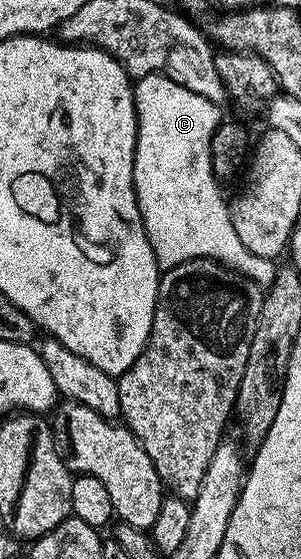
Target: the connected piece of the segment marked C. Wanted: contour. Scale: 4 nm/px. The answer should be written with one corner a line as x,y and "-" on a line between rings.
148,74
136,79
133,99
137,113
133,187
139,212
143,216
143,228
147,232
151,252
155,252
158,267
162,271
167,271
187,260
209,258
221,266
226,266
234,274
251,279
258,287
272,287
277,281
278,263
271,258
255,256
247,250
235,232
230,203
227,200
225,203
224,196
217,191
219,180
213,175
211,168
211,140
223,121
222,107
207,100
207,96
199,96
199,92
191,92
191,88
183,88
183,84
171,80
166,74

